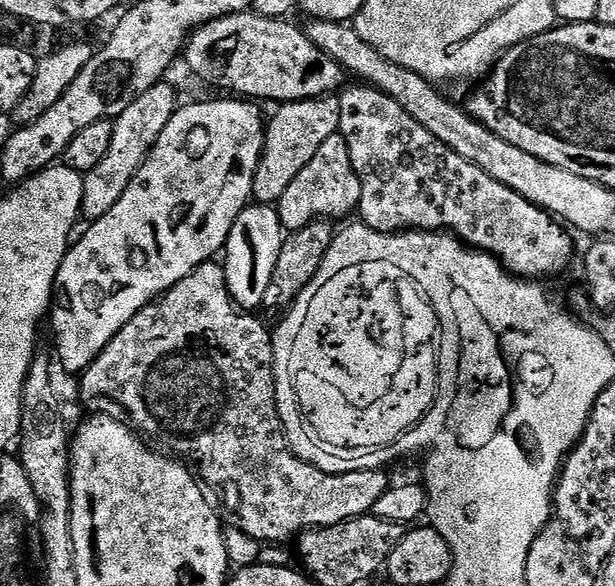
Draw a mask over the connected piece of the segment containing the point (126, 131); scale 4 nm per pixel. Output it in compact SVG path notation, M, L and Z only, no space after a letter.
M161 82L146 90L146 94L142 94L134 102L130 102L130 106L126 106L126 110L122 110L122 114L115 117L112 125L114 138L110 142L106 158L102 158L102 162L98 162L94 170L83 173L82 216L85 221L91 222L110 214L114 202L118 202L118 198L126 194L126 186L130 186L142 162L146 162L154 142L158 142L158 134L166 130L166 122L170 122L177 107L175 90L168 82Z

